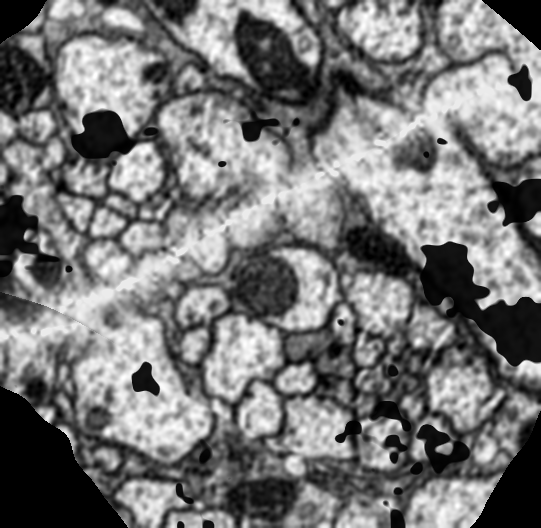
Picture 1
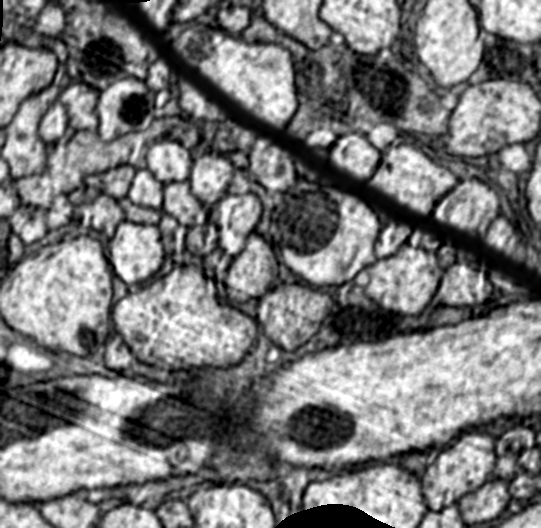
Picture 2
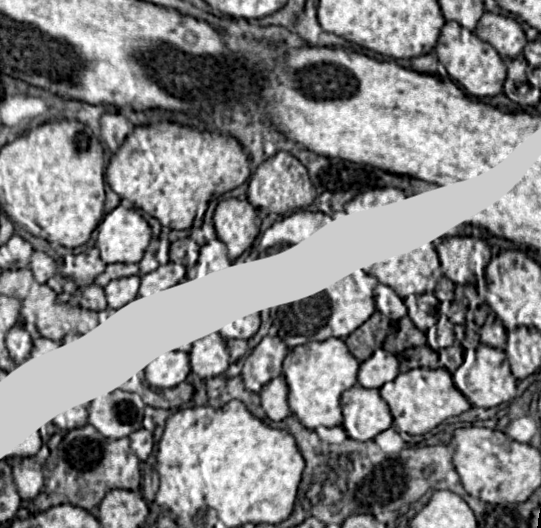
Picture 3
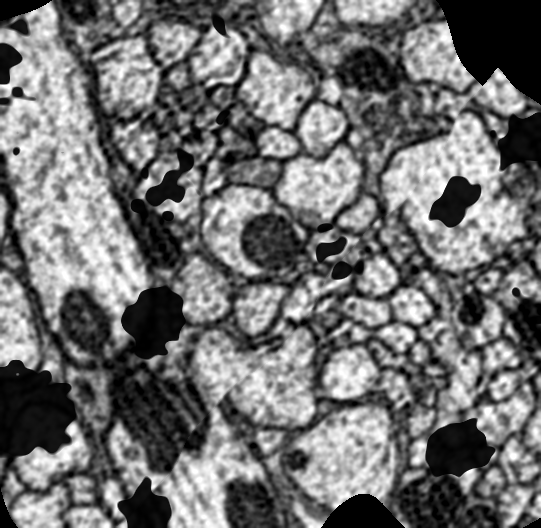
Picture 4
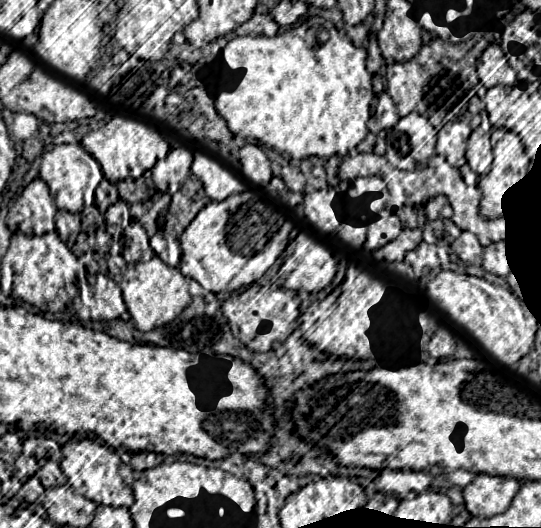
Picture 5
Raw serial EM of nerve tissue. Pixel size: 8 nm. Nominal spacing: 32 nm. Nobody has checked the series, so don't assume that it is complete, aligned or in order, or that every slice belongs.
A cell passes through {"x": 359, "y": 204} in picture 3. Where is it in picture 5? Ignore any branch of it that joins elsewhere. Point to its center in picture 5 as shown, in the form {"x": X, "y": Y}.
{"x": 153, "y": 295}

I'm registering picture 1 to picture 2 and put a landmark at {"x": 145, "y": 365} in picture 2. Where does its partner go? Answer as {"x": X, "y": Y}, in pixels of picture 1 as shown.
{"x": 217, "y": 89}

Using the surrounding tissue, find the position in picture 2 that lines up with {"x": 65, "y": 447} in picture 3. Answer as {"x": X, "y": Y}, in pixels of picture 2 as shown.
{"x": 84, "y": 62}

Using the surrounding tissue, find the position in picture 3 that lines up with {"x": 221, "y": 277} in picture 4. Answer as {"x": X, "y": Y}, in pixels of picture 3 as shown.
{"x": 281, "y": 209}

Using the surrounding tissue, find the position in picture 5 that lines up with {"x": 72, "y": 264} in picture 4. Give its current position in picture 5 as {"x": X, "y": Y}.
{"x": 177, "y": 412}

